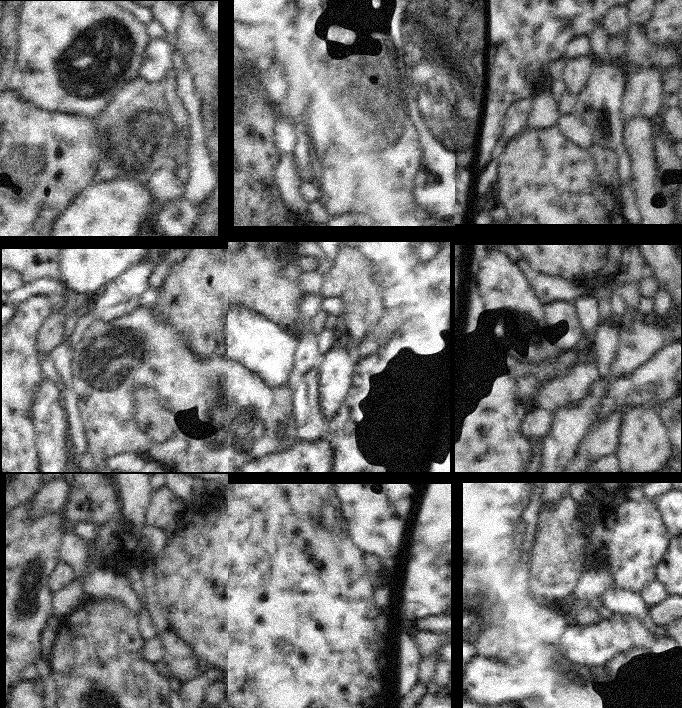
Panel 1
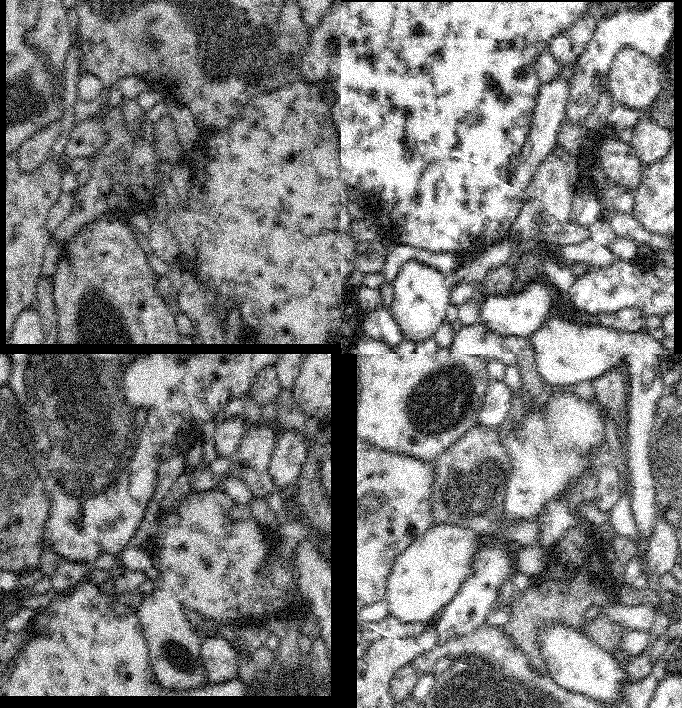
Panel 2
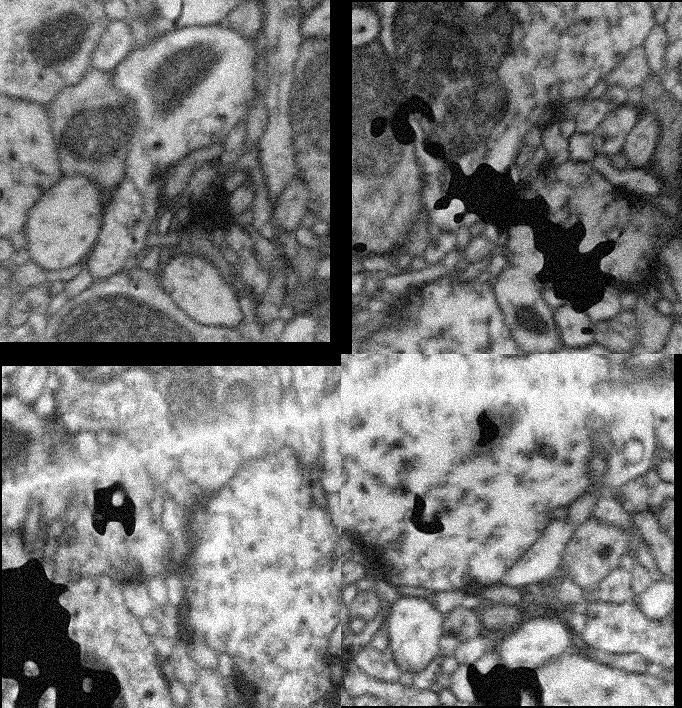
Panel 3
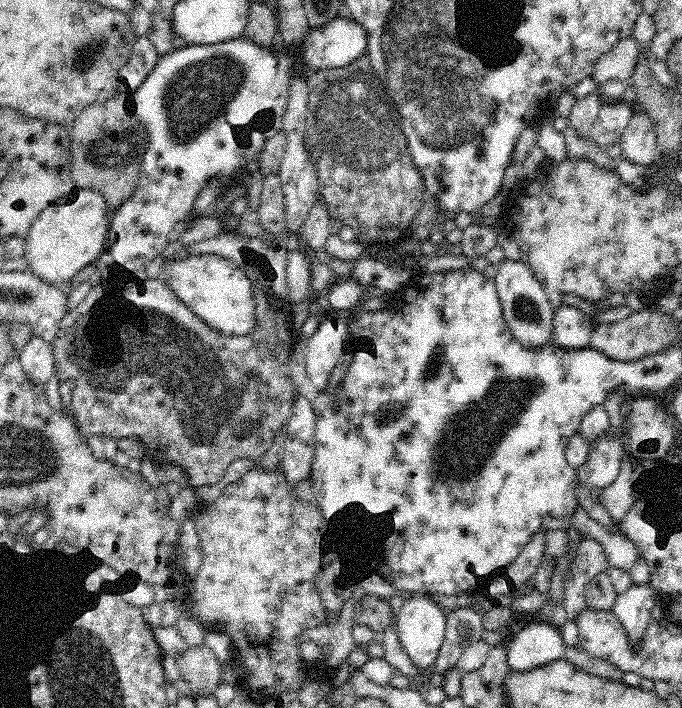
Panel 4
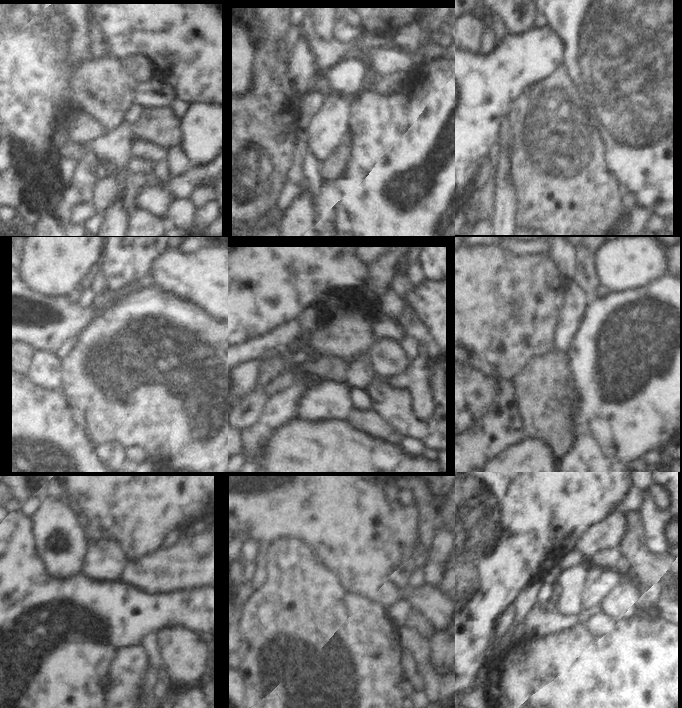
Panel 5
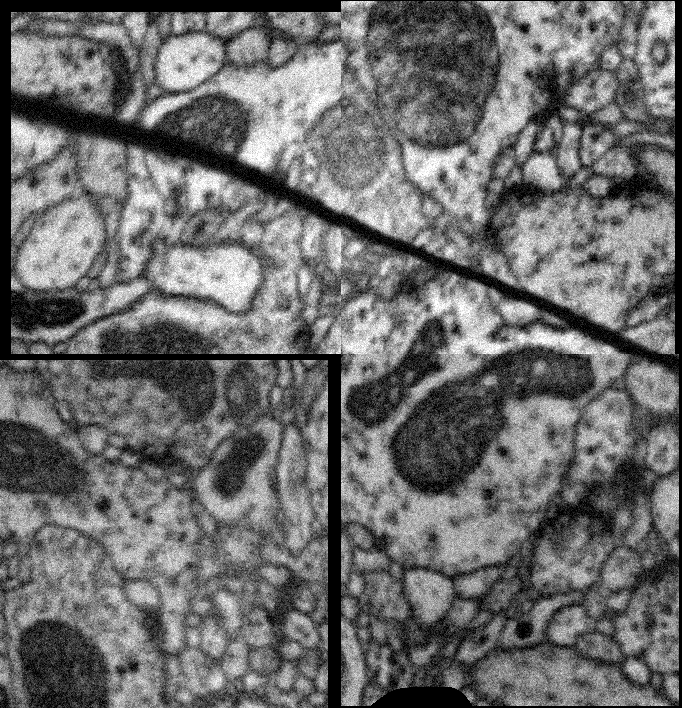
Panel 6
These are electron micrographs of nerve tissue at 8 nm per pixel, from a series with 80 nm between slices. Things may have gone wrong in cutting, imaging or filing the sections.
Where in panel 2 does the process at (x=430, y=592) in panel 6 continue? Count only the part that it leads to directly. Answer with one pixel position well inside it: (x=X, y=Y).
(x=422, y=300)

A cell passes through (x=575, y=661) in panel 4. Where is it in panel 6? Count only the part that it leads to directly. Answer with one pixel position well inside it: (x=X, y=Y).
(x=596, y=646)

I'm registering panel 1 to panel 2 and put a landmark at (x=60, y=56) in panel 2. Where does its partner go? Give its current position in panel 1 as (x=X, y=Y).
(x=55, y=433)

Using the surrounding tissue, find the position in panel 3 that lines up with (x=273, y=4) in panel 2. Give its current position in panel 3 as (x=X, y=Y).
(x=268, y=383)

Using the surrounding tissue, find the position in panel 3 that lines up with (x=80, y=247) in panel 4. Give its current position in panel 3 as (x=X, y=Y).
(x=72, y=241)

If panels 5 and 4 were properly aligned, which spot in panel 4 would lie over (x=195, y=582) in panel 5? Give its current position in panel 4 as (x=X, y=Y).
(x=658, y=353)

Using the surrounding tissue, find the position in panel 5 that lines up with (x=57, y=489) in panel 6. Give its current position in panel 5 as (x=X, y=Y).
(x=292, y=492)

